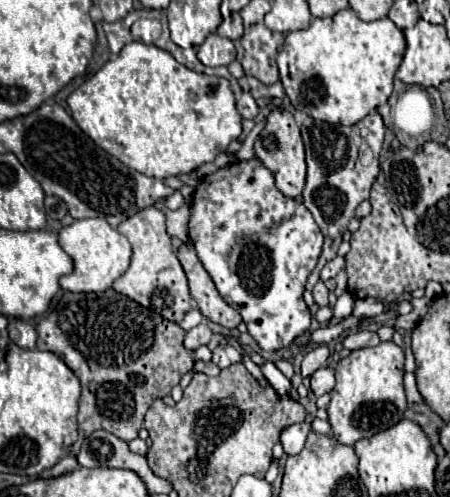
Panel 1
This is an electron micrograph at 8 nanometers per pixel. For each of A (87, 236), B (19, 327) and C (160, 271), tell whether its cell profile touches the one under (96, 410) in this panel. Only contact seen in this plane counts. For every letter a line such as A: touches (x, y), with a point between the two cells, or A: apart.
A: touches (86, 292)
B: touches (36, 336)
C: touches (144, 306)

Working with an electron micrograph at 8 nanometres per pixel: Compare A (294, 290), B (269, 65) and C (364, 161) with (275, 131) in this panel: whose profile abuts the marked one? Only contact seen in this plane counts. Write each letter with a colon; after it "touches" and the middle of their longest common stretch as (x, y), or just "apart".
A: touches (275, 180)
B: apart
C: touches (304, 158)

